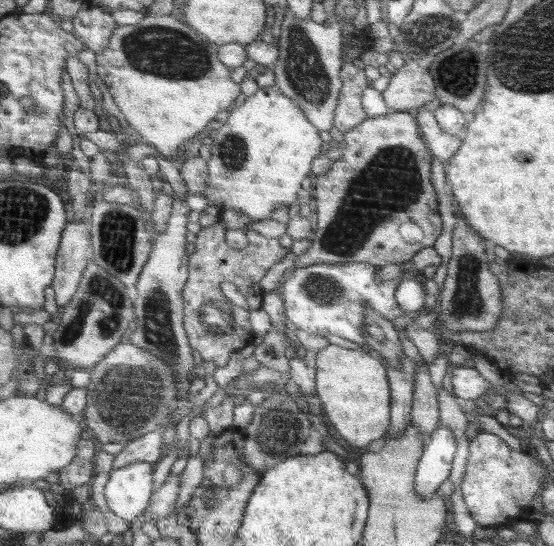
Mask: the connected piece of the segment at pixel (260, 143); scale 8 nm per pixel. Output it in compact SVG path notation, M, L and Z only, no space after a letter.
M273 86L258 88L242 105L234 107L226 121L217 124L212 138L211 158L207 161L208 187L202 195L221 211L234 209L248 215L252 221L268 219L275 209L290 206L294 199L298 199L296 193L300 191L300 183L310 173L312 159L318 157L322 147L318 128L312 125L300 105L286 94L278 93Z

